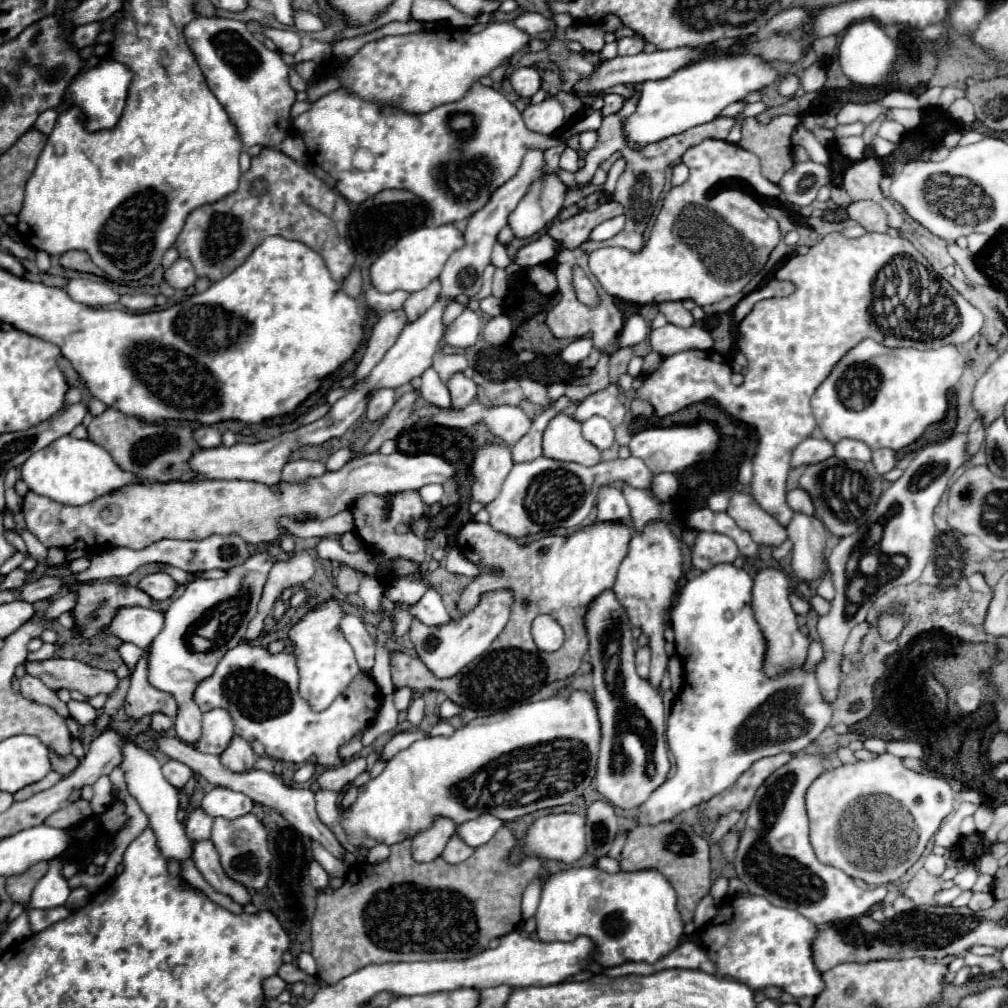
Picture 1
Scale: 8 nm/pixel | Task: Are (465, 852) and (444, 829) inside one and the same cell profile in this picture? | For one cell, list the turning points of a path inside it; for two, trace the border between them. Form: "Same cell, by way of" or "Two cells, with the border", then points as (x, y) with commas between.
Two cells, with the border (442, 856), (442, 853), (444, 852), (444, 849), (446, 848), (448, 841), (450, 841), (450, 839), (456, 834)

